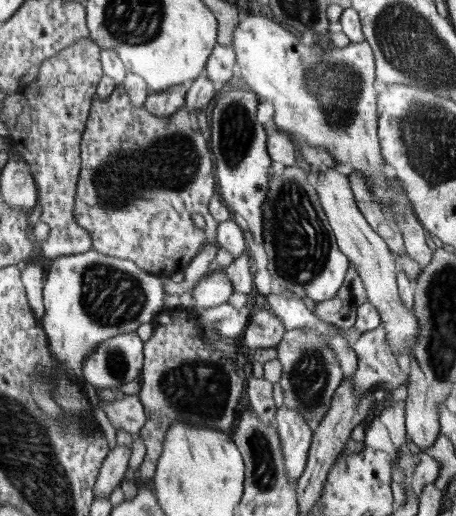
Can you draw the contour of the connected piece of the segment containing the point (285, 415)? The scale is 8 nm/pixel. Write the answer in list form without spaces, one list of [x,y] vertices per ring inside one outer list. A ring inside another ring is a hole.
[[[281,406],[276,413],[276,427],[283,447],[289,482],[296,482],[304,473],[314,429],[295,409]]]

